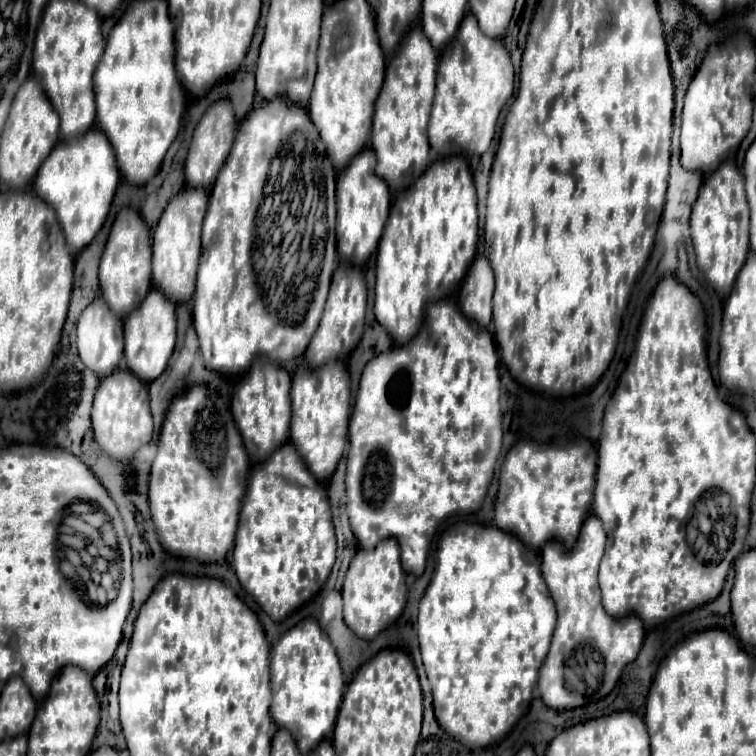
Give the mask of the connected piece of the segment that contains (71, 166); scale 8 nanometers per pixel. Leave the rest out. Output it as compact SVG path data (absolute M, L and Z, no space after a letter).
M91 129L75 141L61 141L55 145L51 155L43 161L33 189L39 199L47 201L47 205L55 209L69 249L79 255L79 249L83 249L83 245L89 245L101 231L109 215L117 185L119 169L115 163L115 153L107 137L99 129Z

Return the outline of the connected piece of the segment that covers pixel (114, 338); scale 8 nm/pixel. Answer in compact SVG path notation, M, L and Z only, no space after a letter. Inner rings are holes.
M95 299L83 313L77 325L77 347L81 361L99 377L105 379L121 367L123 361L123 321L107 309L103 299Z

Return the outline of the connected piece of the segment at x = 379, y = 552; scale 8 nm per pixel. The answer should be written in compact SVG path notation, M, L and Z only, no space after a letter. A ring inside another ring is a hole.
M395 539L381 541L375 549L359 549L353 557L343 585L343 615L347 627L365 641L375 639L383 629L399 619L405 607L405 573L399 561L399 545Z

